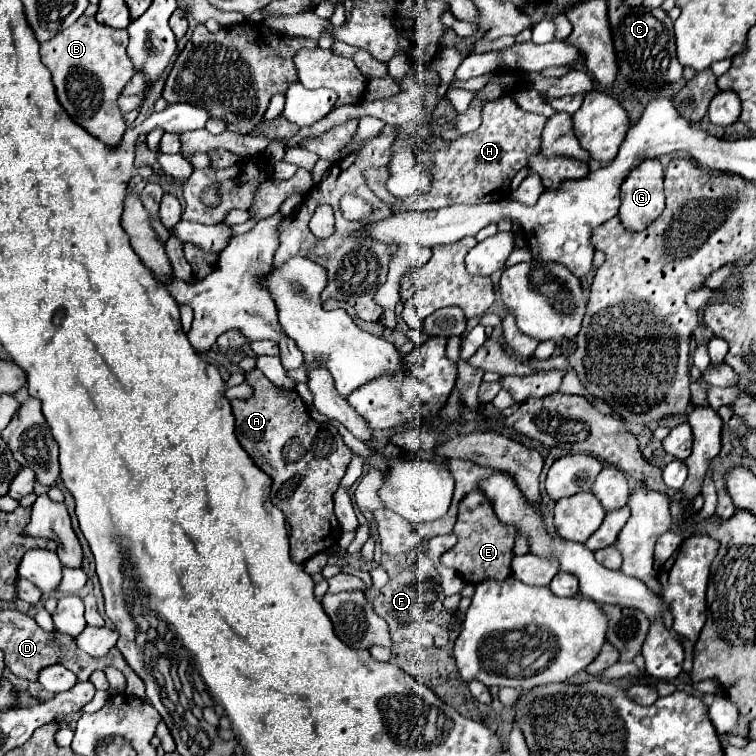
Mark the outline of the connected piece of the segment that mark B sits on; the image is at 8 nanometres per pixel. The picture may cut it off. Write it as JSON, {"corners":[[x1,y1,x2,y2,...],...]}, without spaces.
{"corners":[[81,14,75,24,41,44,41,60,53,74,53,84,61,106,89,134,103,140,109,148,117,148,125,122,117,106,117,98,129,78,135,74,125,54,127,32,99,24,93,16]]}

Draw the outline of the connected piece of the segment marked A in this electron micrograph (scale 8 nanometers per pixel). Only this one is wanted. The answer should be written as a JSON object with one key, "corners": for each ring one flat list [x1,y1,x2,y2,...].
{"corners":[[259,368,247,372,245,380,251,384,253,396,243,402,231,402,235,434,253,462,273,478,271,502,281,508,291,526,291,560,305,562,337,544,341,536,341,526,333,512,333,494,353,452,349,452,331,422,315,422,309,416,305,402,295,390,277,388]]}

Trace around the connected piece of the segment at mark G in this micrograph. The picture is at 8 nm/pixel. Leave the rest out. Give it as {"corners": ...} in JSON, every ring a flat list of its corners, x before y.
{"corners":[[655,158,643,160,621,184,619,218,627,230,643,230,665,208,663,164]]}

